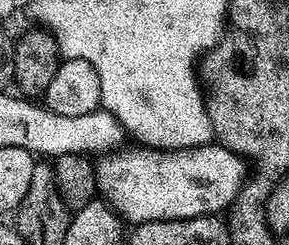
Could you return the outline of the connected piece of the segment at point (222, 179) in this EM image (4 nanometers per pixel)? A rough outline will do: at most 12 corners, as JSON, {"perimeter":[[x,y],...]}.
{"perimeter":[[216,141],[96,163],[132,225],[231,208],[250,175]]}

